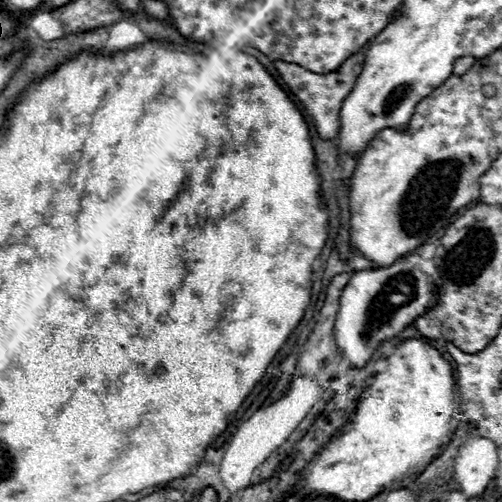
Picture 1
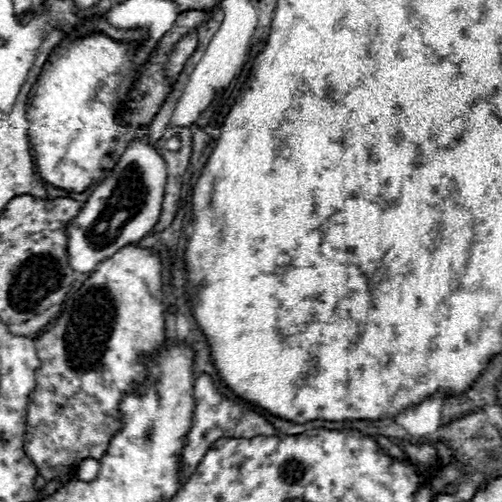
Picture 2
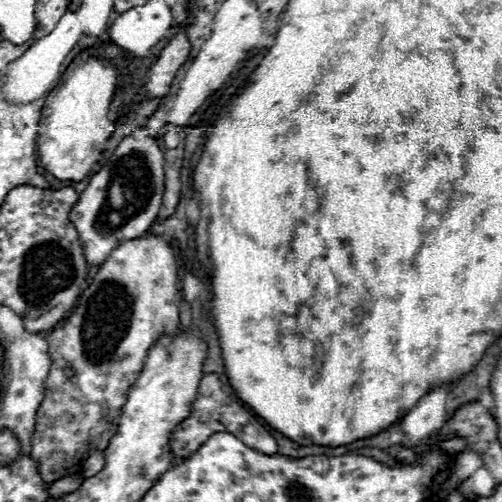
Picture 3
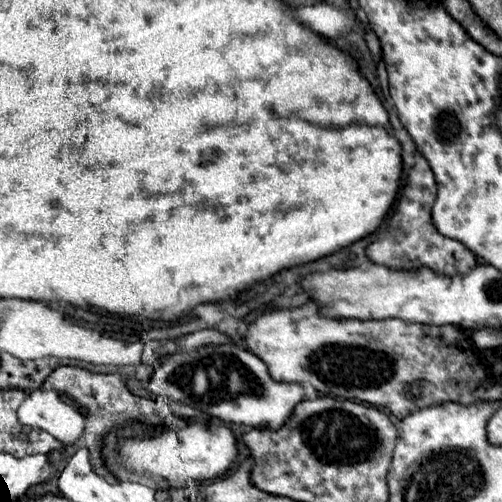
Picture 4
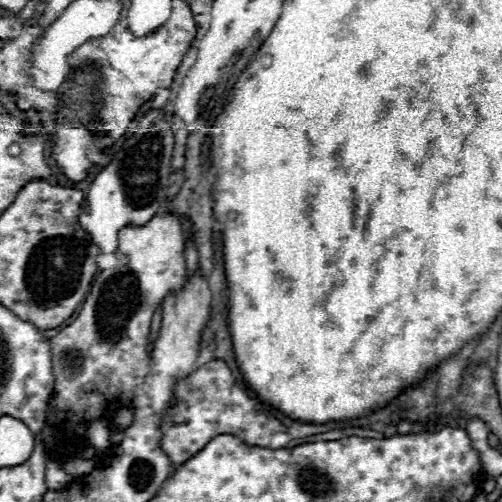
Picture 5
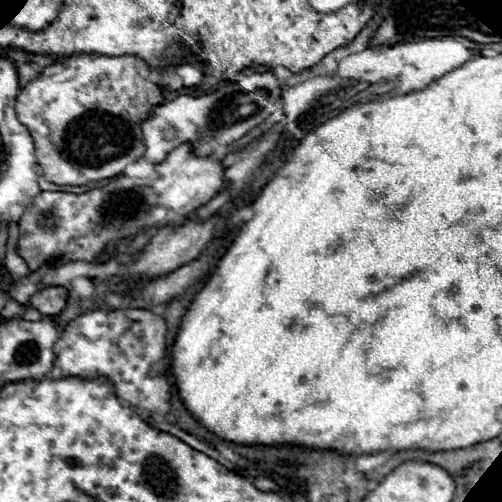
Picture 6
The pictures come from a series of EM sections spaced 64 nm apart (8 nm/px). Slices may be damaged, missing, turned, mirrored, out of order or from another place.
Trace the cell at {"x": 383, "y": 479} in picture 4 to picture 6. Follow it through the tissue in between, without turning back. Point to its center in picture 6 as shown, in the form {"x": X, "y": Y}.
{"x": 85, "y": 113}

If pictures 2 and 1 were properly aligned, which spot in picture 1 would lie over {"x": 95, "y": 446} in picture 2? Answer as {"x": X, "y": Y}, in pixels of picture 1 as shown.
{"x": 447, "y": 91}

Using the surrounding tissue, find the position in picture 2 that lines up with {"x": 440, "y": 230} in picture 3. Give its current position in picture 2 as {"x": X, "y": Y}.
{"x": 440, "y": 229}

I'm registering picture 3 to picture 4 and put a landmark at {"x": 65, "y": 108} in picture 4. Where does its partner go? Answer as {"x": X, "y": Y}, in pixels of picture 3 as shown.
{"x": 449, "y": 118}

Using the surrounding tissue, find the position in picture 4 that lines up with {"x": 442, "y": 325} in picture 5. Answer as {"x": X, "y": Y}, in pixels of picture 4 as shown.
{"x": 261, "y": 42}

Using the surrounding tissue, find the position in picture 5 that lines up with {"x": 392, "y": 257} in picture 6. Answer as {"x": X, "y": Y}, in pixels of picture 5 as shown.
{"x": 364, "y": 166}

